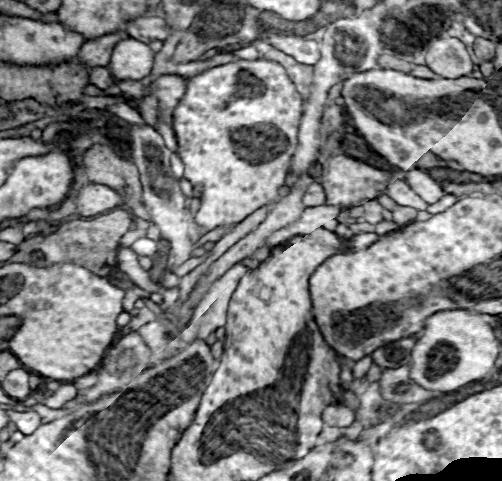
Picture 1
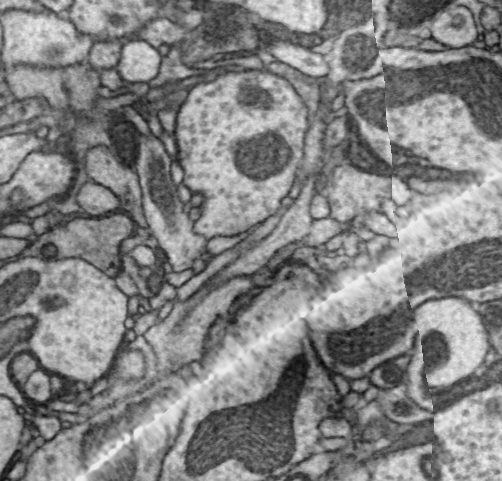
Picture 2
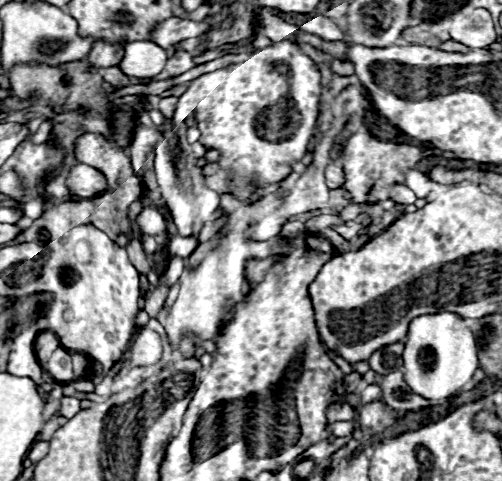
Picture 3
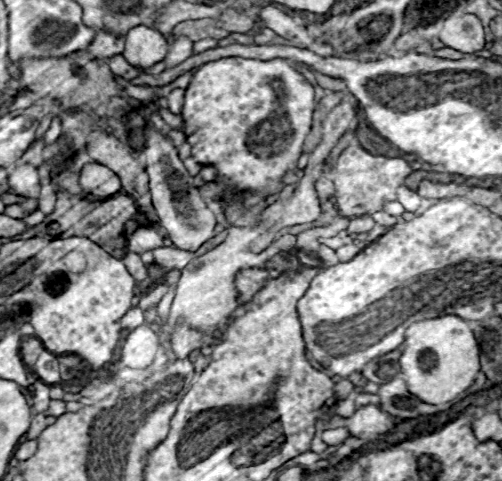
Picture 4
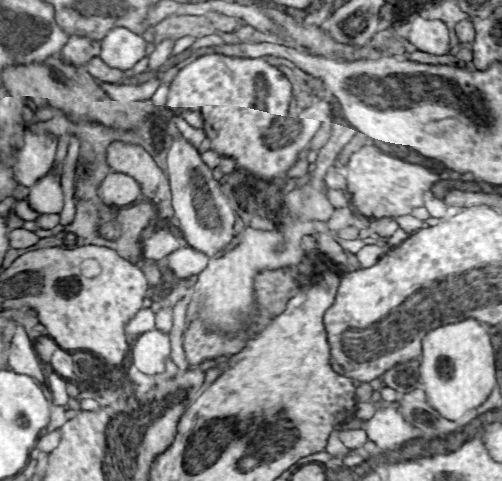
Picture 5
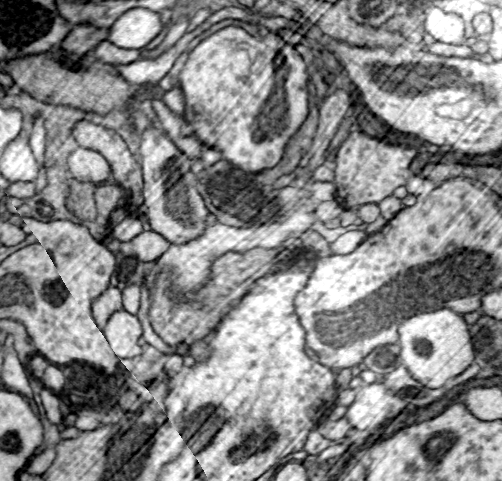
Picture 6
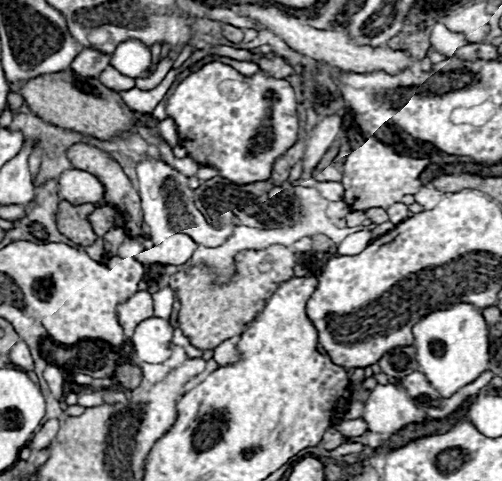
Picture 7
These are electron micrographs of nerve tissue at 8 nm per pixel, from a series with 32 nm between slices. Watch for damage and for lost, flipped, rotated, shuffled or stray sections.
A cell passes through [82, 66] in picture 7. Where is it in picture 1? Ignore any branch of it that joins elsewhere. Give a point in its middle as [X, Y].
[96, 53]

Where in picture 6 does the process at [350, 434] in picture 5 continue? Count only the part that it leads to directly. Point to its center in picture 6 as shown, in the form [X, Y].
[335, 430]

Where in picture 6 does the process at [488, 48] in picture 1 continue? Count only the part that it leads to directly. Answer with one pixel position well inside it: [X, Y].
[482, 24]

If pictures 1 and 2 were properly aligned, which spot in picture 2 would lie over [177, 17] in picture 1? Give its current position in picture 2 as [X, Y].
[184, 20]

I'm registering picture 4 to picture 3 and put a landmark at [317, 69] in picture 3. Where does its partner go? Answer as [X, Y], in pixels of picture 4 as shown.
[311, 86]

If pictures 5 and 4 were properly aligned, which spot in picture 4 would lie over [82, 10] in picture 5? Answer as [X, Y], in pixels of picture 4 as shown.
[107, 10]

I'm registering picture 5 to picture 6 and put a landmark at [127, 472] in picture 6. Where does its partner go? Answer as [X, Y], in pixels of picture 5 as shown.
[124, 458]

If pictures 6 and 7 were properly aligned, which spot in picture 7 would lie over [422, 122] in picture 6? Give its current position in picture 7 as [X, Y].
[436, 129]

